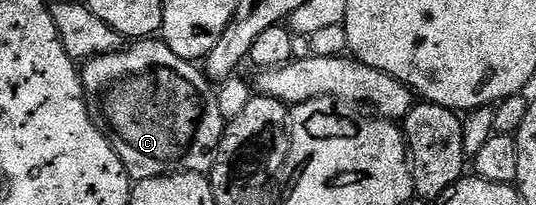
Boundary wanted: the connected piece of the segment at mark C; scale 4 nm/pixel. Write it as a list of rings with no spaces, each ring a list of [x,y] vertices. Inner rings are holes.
[[[139,39],[120,49],[118,53],[91,58],[90,61],[82,66],[81,76],[83,78],[83,91],[87,99],[87,107],[91,111],[91,116],[97,119],[103,132],[106,133],[111,141],[111,146],[117,151],[121,163],[125,163],[127,174],[131,176],[132,182],[153,179],[154,177],[164,177],[167,173],[210,174],[215,162],[215,156],[217,155],[217,147],[223,138],[225,118],[221,115],[221,103],[219,102],[216,86],[196,62],[186,61],[177,55],[173,55],[171,48],[162,39]]]

